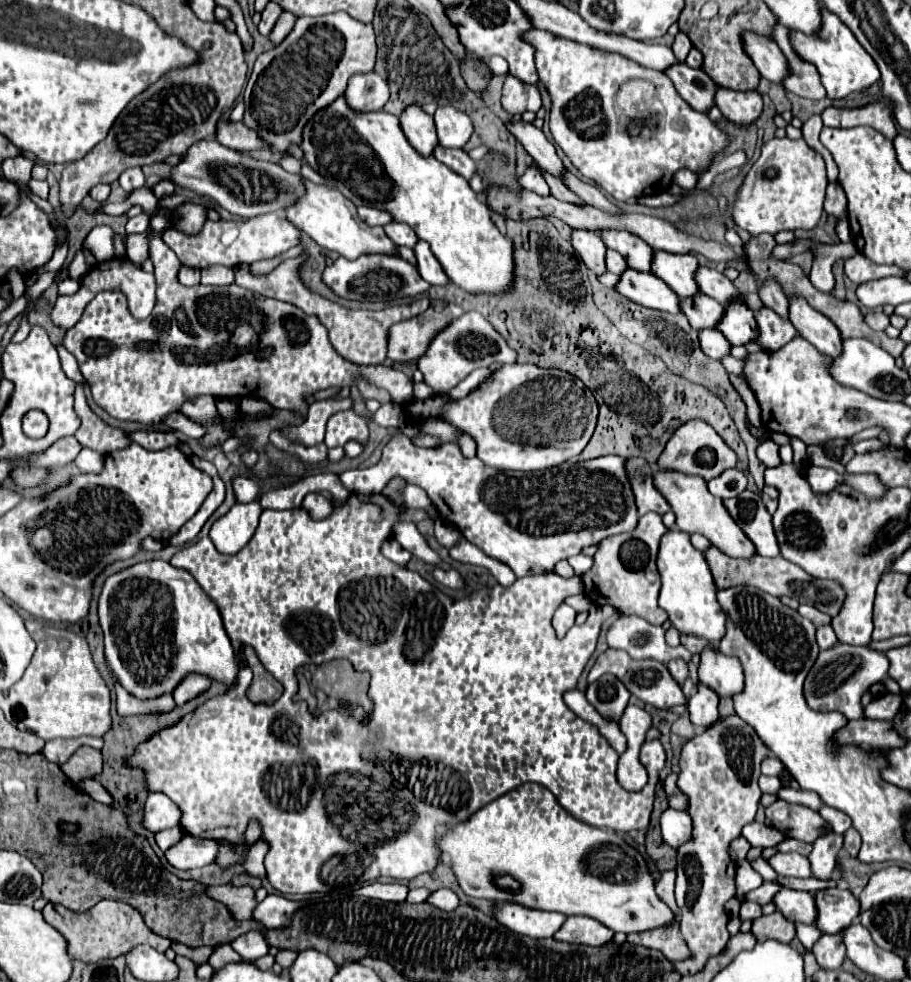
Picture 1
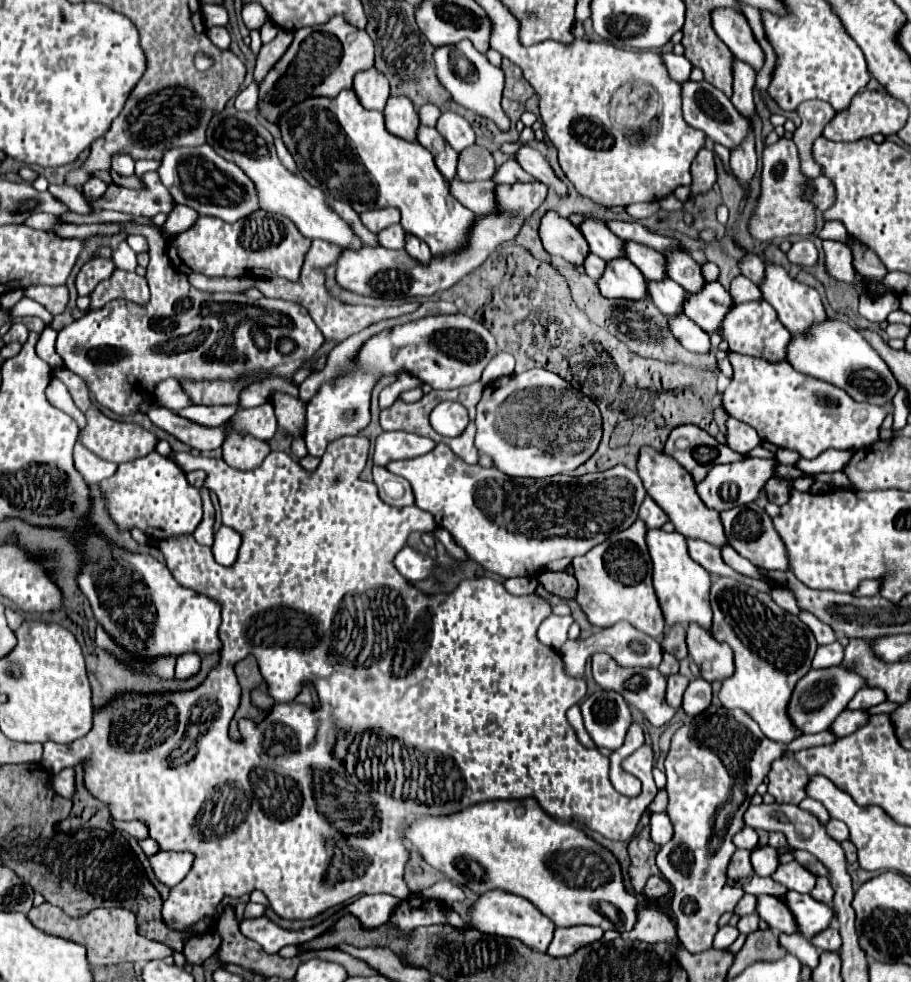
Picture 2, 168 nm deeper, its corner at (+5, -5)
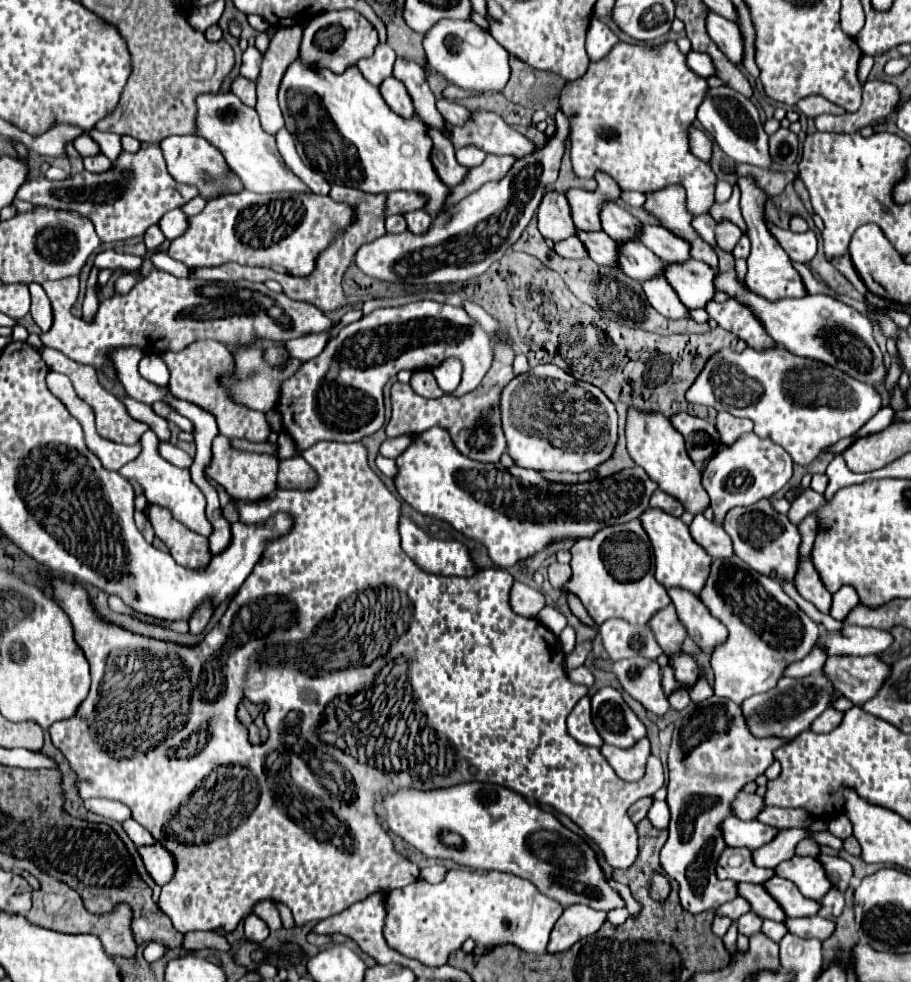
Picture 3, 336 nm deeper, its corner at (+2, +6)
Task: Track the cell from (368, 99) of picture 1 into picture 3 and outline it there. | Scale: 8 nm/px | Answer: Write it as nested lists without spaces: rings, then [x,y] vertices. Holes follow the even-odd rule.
[[[377,45],[373,57],[361,59],[357,67],[371,85],[379,87],[387,77],[393,75],[393,63],[395,63],[395,51],[389,45]]]

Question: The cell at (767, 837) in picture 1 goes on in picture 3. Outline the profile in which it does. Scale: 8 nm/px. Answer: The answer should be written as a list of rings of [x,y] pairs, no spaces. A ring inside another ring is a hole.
[[[729,817],[729,821],[725,821],[723,825],[723,833],[725,833],[725,843],[729,847],[757,849],[769,843],[769,839],[777,835],[777,829],[761,821],[741,821],[737,817]]]

